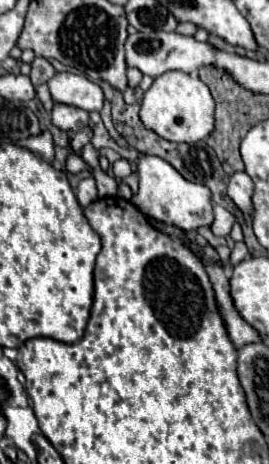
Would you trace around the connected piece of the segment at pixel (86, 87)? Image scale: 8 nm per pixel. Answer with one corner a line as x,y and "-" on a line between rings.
60,72
48,80
52,100
68,106
82,108
86,112
100,112
104,104
104,94
98,84
90,82
86,76
72,72

